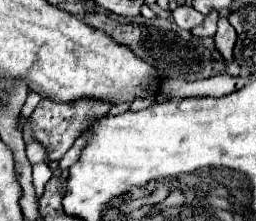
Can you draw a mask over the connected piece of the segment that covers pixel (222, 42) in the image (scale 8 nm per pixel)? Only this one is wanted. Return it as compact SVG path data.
M220 17L220 21L218 21L218 31L214 35L214 43L216 43L218 51L222 53L222 57L226 61L232 61L232 49L234 49L234 43L236 43L236 31L228 23L226 17Z

